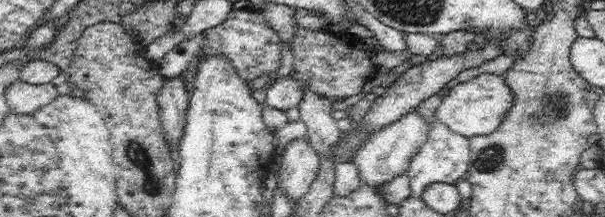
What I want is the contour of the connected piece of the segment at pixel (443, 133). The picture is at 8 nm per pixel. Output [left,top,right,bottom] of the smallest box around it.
[407,119,469,197]

